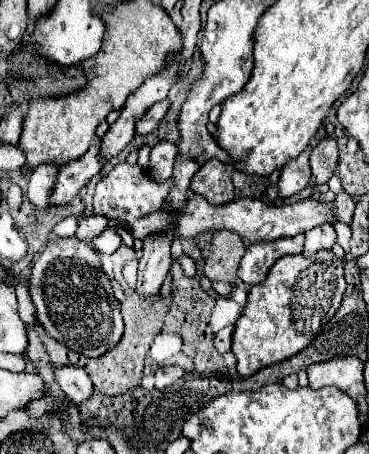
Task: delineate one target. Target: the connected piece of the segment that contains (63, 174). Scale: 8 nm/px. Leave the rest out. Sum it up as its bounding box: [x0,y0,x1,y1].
[52,138,104,208]

